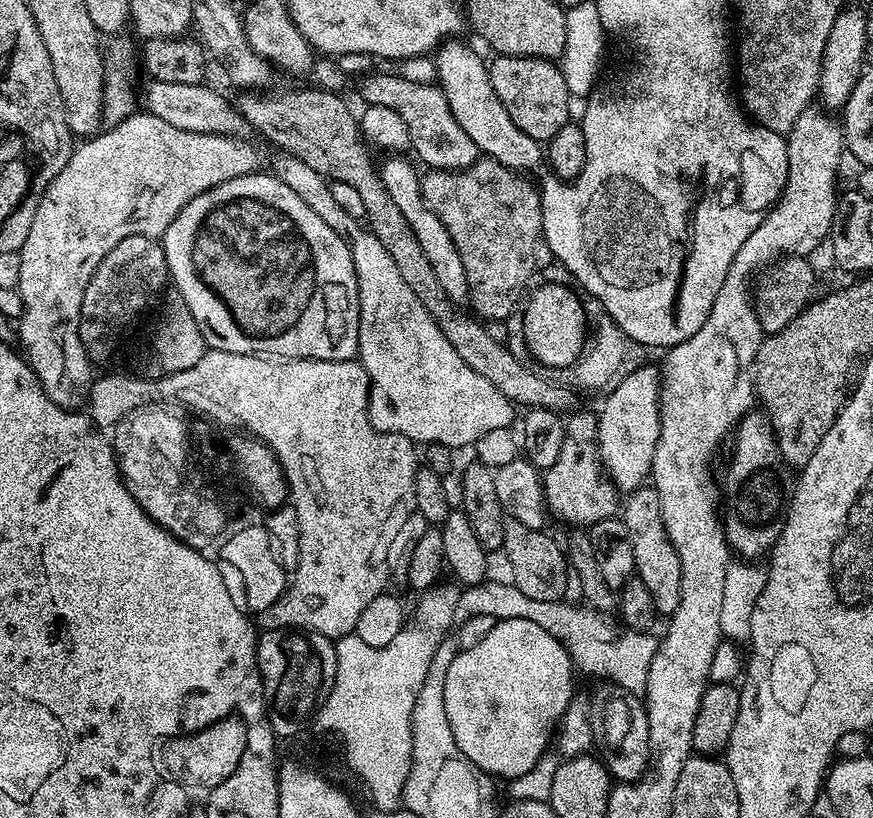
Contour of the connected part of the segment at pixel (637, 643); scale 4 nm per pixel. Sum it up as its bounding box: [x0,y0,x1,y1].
[454,580,658,694]

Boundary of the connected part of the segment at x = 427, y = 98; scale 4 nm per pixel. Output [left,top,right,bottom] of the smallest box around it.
[360,71,478,172]

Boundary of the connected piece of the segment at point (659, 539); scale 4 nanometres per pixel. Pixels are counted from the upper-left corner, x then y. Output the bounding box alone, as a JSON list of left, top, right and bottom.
[622,486,682,617]

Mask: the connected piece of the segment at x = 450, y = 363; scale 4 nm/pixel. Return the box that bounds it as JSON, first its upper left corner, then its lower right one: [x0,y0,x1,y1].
[274,154,517,450]

